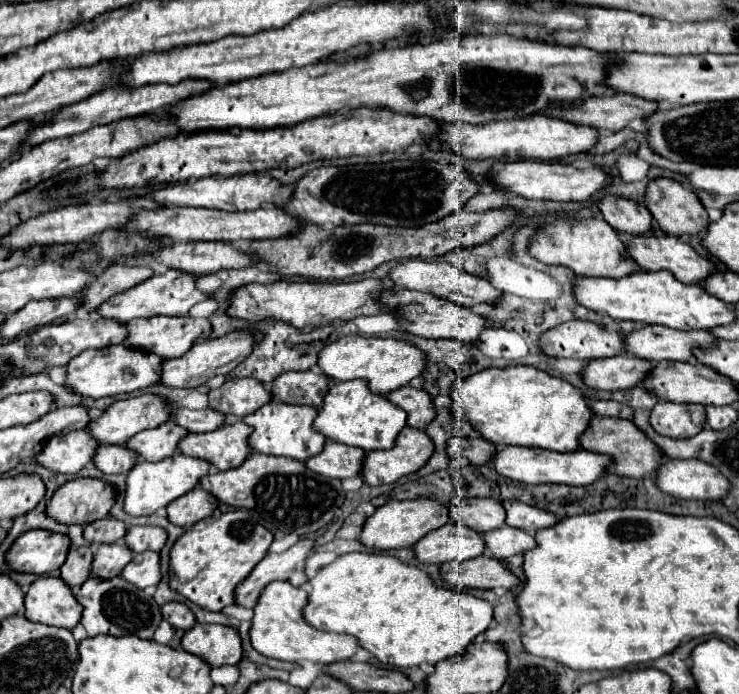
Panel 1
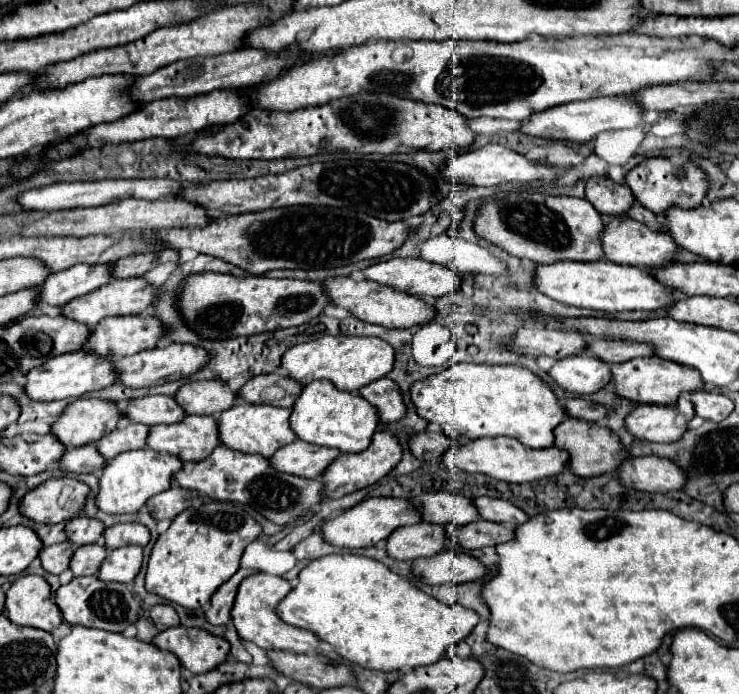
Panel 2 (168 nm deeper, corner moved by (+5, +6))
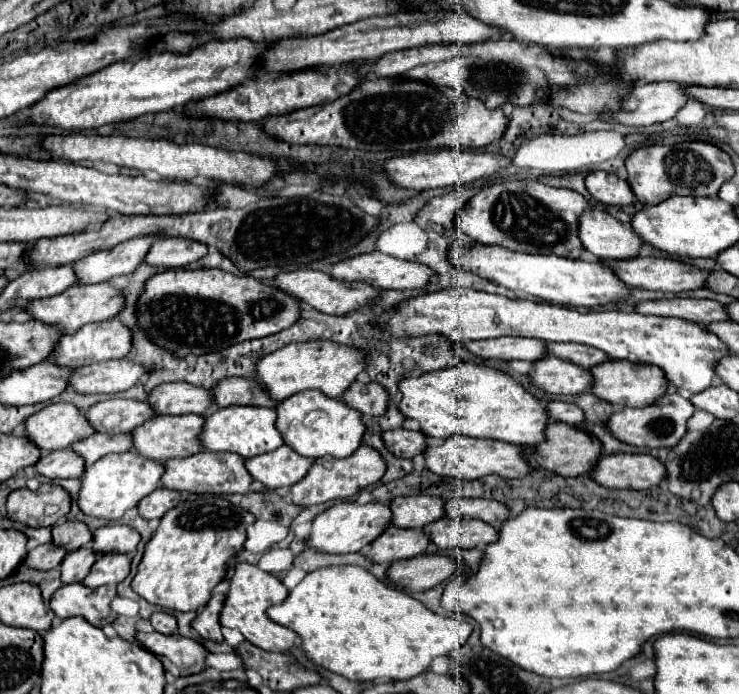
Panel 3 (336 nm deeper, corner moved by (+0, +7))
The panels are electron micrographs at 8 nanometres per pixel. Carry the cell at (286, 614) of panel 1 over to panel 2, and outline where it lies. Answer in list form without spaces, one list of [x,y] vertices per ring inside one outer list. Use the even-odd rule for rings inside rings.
[[[254,574],[254,576],[244,578],[244,582],[238,588],[234,608],[232,608],[232,622],[234,622],[240,638],[250,640],[266,650],[290,650],[290,652],[316,650],[320,644],[320,638],[314,632],[286,624],[276,612],[278,604],[284,600],[286,592],[290,592],[290,590],[292,590],[292,586],[288,584],[288,580],[284,580],[280,576]]]

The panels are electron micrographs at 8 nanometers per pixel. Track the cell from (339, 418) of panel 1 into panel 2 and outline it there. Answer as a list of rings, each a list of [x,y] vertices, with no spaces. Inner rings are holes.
[[[316,380],[304,386],[290,416],[290,426],[298,434],[300,440],[328,446],[328,448],[338,448],[340,452],[366,450],[372,442],[372,436],[376,434],[378,422],[380,418],[378,418],[376,406],[372,406],[358,392],[338,390],[328,380]]]

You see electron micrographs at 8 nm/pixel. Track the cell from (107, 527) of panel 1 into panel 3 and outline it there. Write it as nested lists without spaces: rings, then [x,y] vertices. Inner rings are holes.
[[[65,521],[63,525],[55,525],[51,529],[51,535],[53,535],[53,543],[63,547],[65,551],[81,549],[91,541],[91,531],[81,521]]]

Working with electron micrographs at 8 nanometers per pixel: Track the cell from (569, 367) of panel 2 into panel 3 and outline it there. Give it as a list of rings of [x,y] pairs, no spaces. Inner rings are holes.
[[[549,355],[537,359],[527,377],[537,389],[551,395],[577,395],[591,389],[591,373],[587,369]]]

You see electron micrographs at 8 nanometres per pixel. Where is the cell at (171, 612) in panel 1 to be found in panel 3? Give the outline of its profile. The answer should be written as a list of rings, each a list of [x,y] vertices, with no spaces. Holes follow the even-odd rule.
[[[157,611],[151,615],[151,625],[157,633],[163,633],[163,635],[175,635],[177,633],[177,621],[171,613],[163,613],[163,611]]]

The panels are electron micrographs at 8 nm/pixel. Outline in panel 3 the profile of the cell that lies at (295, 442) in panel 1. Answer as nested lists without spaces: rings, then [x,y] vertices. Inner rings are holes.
[[[225,407],[217,409],[213,415],[205,419],[205,425],[199,433],[199,443],[207,451],[231,451],[241,457],[253,457],[261,453],[269,453],[281,447],[281,433],[273,425],[273,409],[269,407]]]

